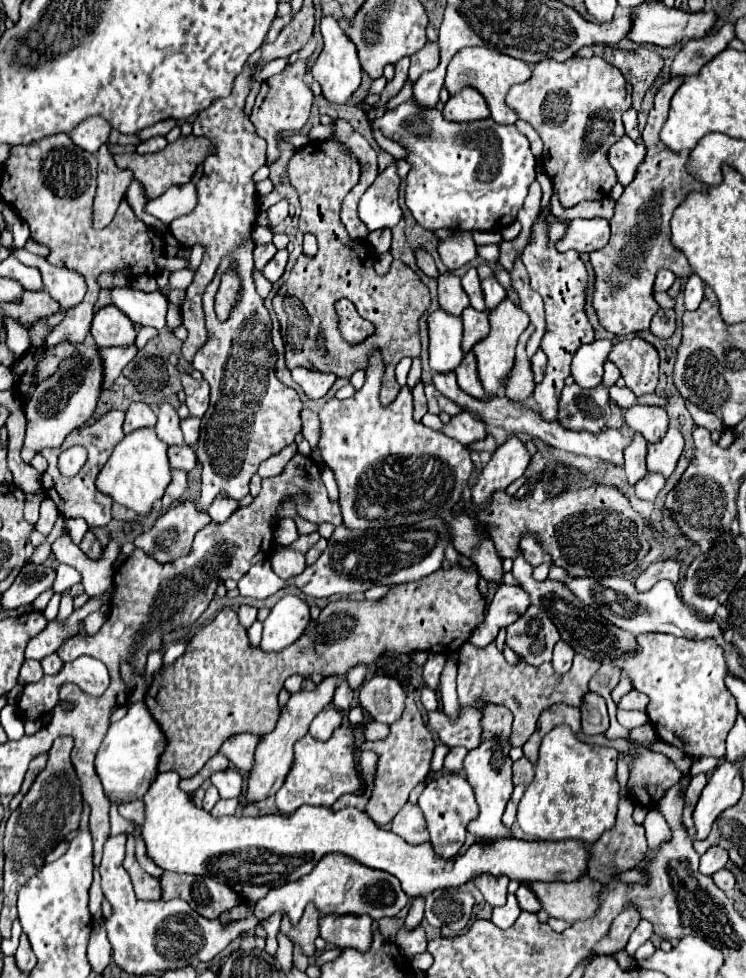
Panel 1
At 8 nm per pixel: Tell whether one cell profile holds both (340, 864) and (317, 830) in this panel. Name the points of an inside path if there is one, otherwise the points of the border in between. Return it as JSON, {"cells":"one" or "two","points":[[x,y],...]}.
{"cells":"two","points":[[287,883],[298,881],[307,873],[310,873],[315,868],[315,865],[329,853],[342,853],[367,867],[386,871],[394,876]]}

